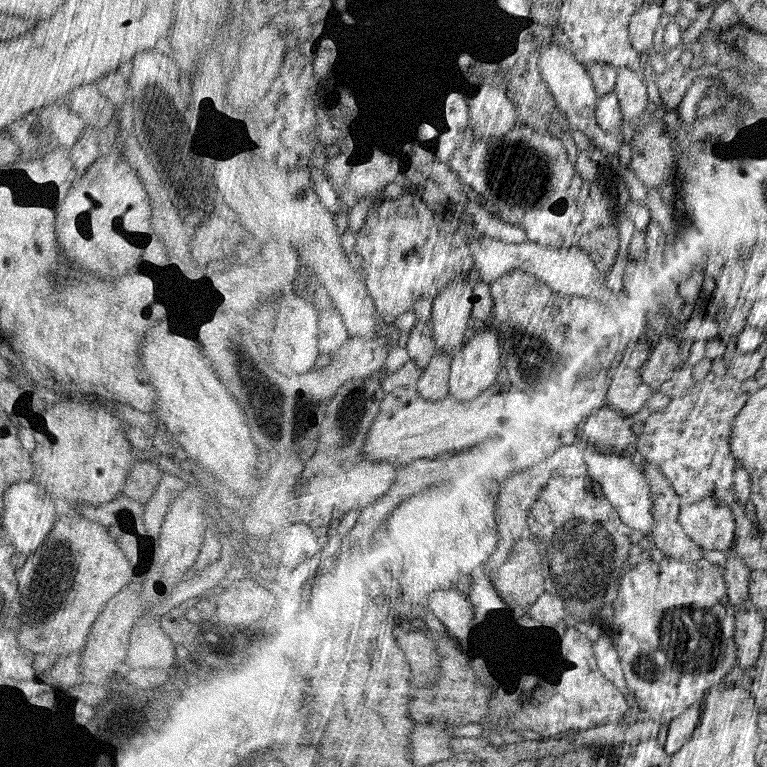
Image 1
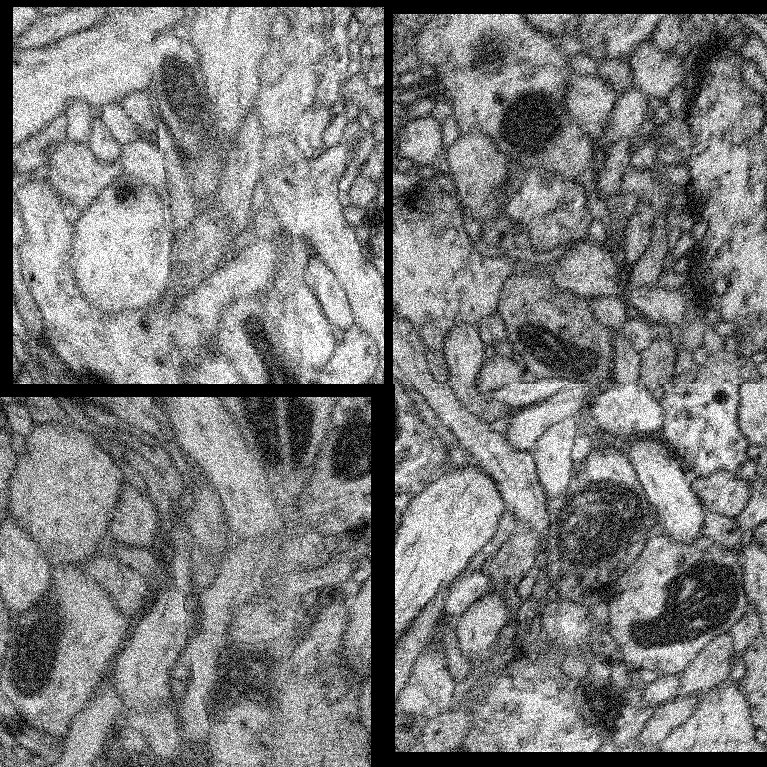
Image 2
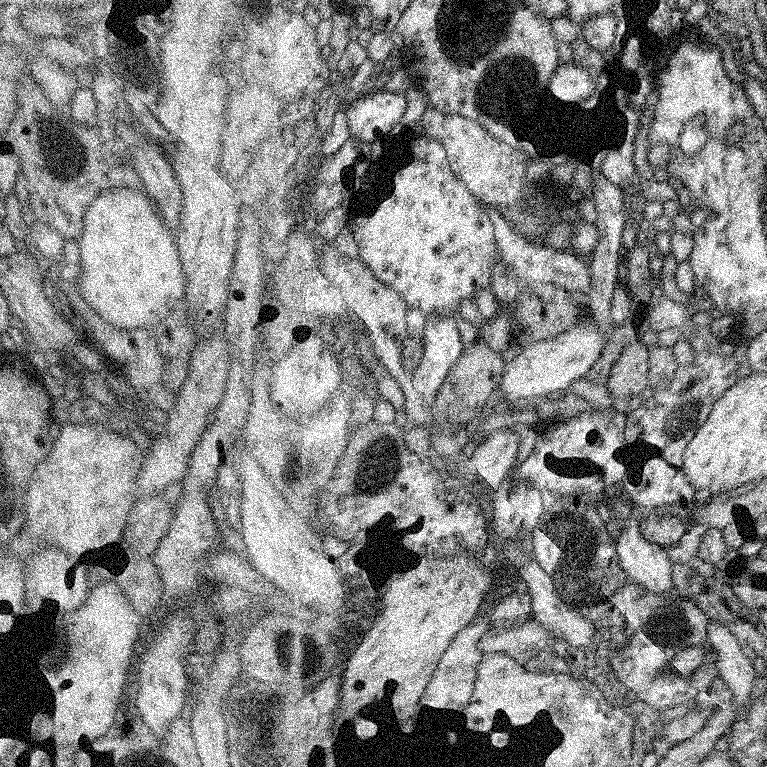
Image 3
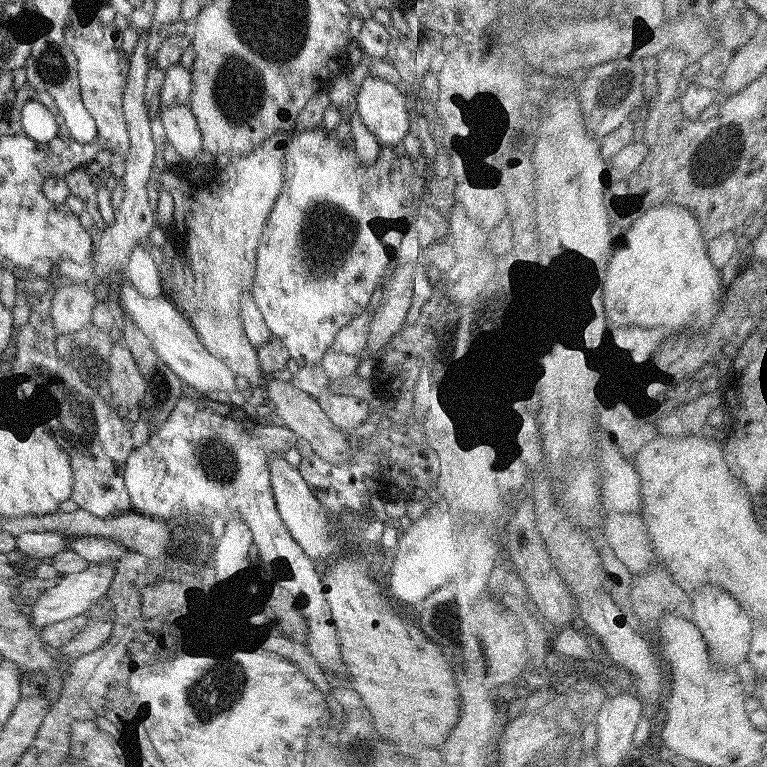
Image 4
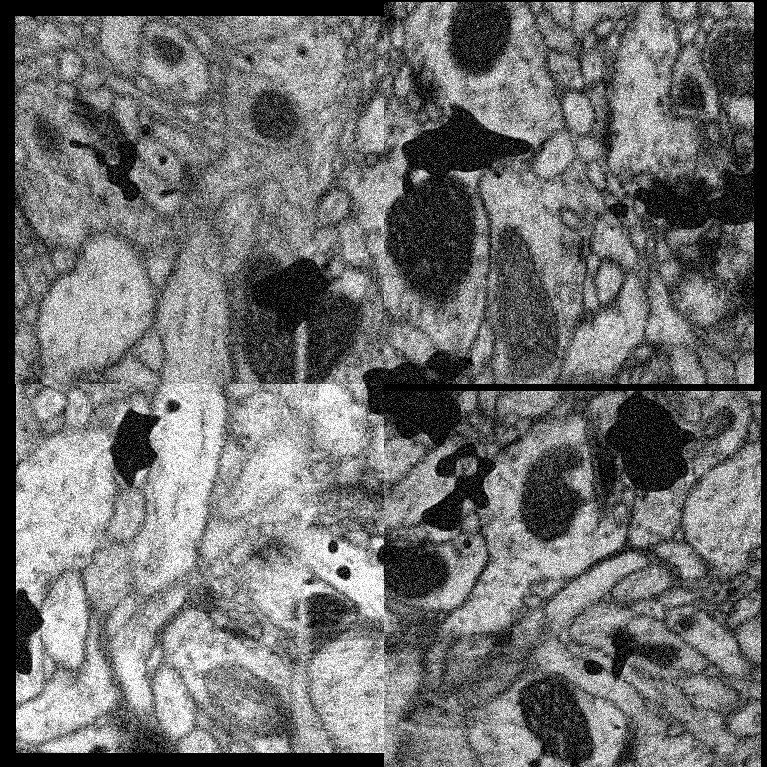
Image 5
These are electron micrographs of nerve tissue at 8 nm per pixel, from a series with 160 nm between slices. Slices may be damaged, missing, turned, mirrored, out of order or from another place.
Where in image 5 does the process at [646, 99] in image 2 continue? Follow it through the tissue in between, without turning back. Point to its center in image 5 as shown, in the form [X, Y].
[557, 155]

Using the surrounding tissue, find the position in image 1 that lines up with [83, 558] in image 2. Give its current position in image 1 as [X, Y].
[93, 532]

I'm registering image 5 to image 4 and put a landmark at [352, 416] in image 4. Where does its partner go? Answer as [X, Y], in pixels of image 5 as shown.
[397, 448]

